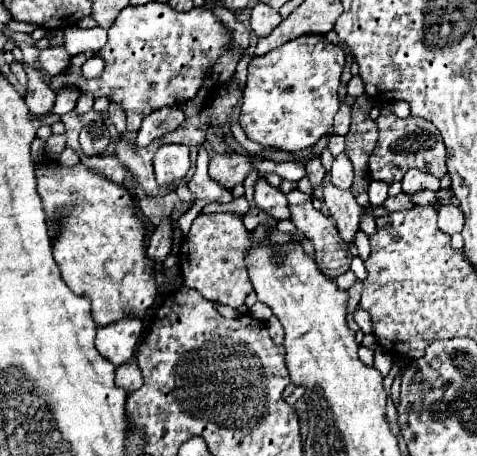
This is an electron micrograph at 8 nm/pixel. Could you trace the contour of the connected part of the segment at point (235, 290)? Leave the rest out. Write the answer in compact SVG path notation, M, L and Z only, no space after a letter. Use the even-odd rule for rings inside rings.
M200 214L192 222L192 228L180 248L180 270L184 286L198 290L210 302L242 308L246 296L252 292L250 276L244 266L248 246L250 246L250 232L244 228L240 216Z

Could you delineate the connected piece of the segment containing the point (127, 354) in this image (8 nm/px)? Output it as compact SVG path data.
M124 318L120 322L98 328L96 348L114 366L120 366L134 358L140 336L142 336L142 322L138 318Z

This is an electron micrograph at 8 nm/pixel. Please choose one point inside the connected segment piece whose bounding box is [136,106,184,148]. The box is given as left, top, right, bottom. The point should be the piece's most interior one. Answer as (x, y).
(165, 120)

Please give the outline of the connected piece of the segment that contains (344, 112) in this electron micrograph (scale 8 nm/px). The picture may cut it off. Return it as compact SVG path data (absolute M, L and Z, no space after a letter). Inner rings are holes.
M340 100L340 110L334 116L334 132L336 134L342 134L342 136L348 134L348 128L350 128L350 112L352 112L350 104L346 100Z

